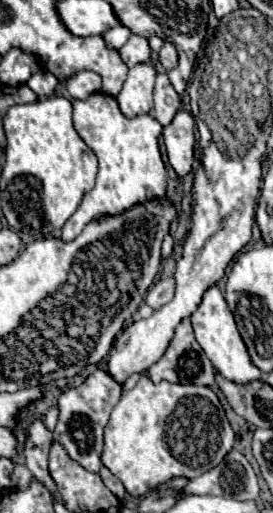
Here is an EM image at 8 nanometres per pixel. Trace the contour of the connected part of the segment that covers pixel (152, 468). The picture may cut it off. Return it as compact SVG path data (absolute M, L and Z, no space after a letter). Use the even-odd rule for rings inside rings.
M142 375L134 389L124 391L118 405L112 409L110 421L104 429L102 463L124 483L132 497L142 497L156 485L172 477L198 477L216 467L226 453L234 447L236 435L226 419L218 395L210 387L198 385L174 385L168 381L152 383L148 375Z

